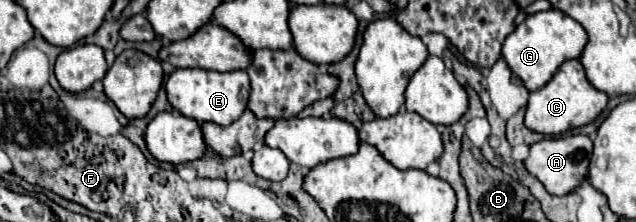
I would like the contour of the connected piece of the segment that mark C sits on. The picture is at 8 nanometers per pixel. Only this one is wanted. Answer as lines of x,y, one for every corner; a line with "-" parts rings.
567,60
559,66
553,78
539,90
529,92
529,102
525,108
525,126
533,132
541,132
547,136
557,136
571,128
585,126
593,122
601,110
607,106
609,96
597,88
593,88
583,72
579,60

